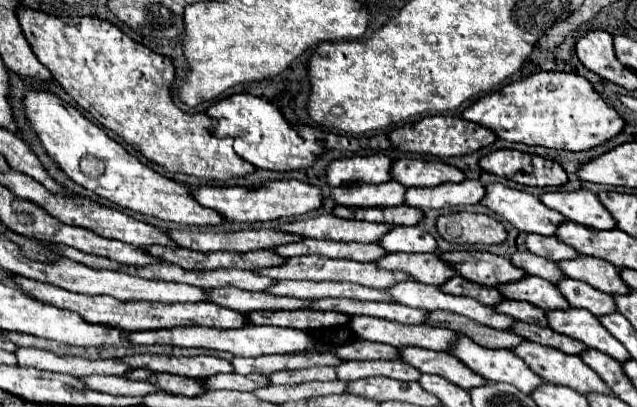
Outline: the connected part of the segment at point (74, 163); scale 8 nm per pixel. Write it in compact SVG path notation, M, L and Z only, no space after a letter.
M29 91L23 105L27 111L27 119L37 131L47 153L77 185L97 193L103 199L109 199L119 207L131 209L141 215L157 217L163 221L175 221L199 227L225 223L225 217L221 213L199 205L187 185L163 177L153 169L149 169L147 165L143 165L137 157L127 153L125 147L107 137L107 133L99 125L83 117L75 107L67 105L57 95L45 91Z

